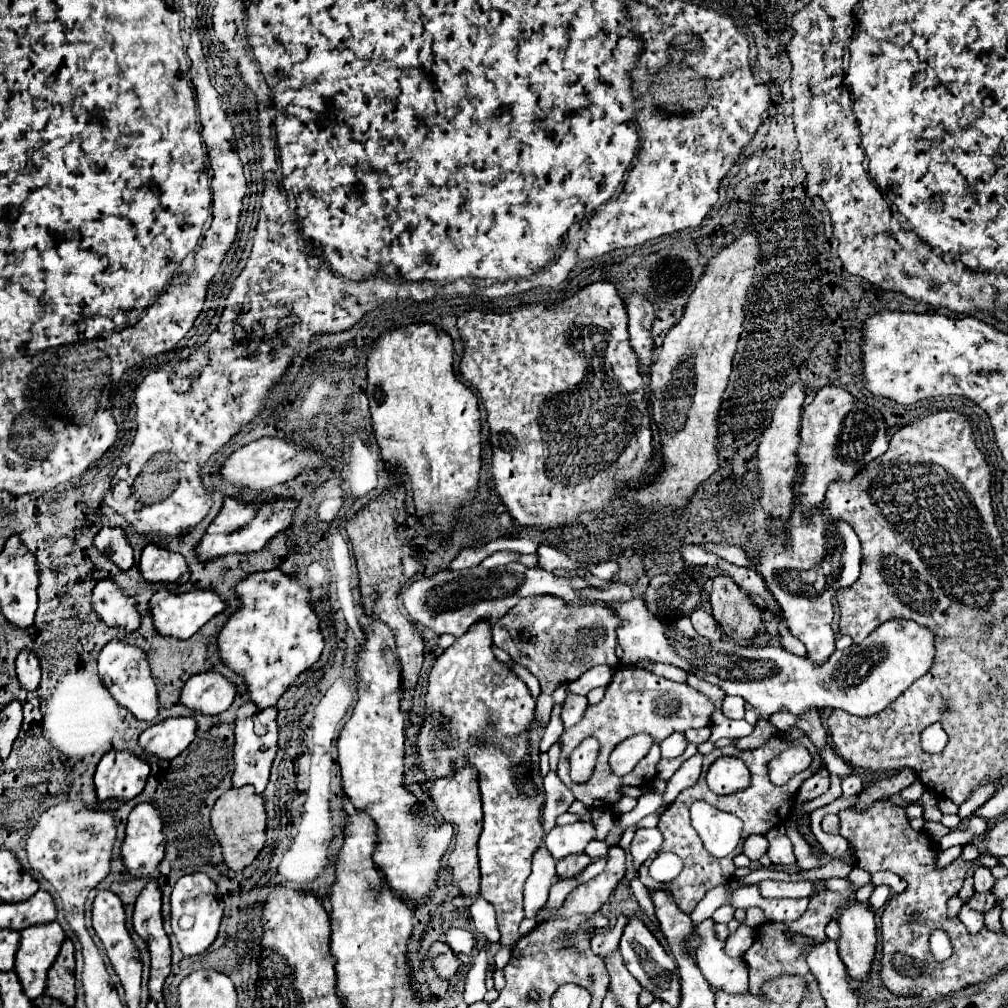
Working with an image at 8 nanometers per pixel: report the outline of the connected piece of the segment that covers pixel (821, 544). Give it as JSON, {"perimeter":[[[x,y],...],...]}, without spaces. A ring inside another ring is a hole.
{"perimeter":[[[823,386],[813,402],[803,410],[801,414],[801,444],[797,448],[797,458],[799,458],[799,468],[797,468],[797,478],[795,478],[795,494],[793,494],[793,510],[789,520],[783,524],[783,536],[777,536],[777,530],[769,530],[769,540],[763,546],[763,550],[755,556],[745,556],[743,548],[737,546],[727,546],[719,548],[719,544],[703,544],[707,552],[713,552],[731,564],[743,566],[743,568],[753,568],[761,574],[765,580],[769,592],[775,596],[777,604],[781,606],[781,612],[785,616],[789,632],[799,638],[807,646],[807,656],[813,660],[815,666],[821,666],[829,660],[829,656],[835,652],[835,632],[831,628],[833,620],[833,594],[839,588],[851,586],[859,578],[859,566],[861,566],[861,542],[855,534],[855,530],[843,522],[843,520],[833,520],[827,516],[823,510],[825,502],[825,492],[831,482],[843,480],[851,482],[871,460],[879,458],[885,454],[889,448],[889,438],[887,438],[887,426],[879,410],[873,410],[865,402],[859,402],[855,396],[851,396],[843,388],[835,386]],[[805,574],[817,574],[815,582],[801,582],[801,576]]]}

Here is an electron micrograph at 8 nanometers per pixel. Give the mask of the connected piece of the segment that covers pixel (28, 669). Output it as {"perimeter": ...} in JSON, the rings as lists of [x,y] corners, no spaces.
{"perimeter":[[[25,648],[17,656],[17,678],[25,690],[37,690],[41,680],[41,664],[33,650]]]}

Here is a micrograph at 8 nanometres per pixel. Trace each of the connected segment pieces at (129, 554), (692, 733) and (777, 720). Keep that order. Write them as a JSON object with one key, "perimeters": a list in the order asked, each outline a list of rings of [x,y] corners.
{"perimeters":[[[[103,528],[95,536],[95,546],[111,558],[121,570],[129,570],[135,562],[133,558],[133,546],[129,544],[123,528]]],[[[695,728],[695,730],[687,730],[685,732],[687,742],[693,742],[693,744],[703,744],[703,742],[709,740],[709,736],[711,736],[709,728]]],[[[777,712],[777,714],[773,714],[773,716],[769,718],[769,722],[771,722],[773,726],[777,726],[781,732],[785,732],[785,730],[789,730],[789,728],[795,726],[797,716],[795,716],[795,714],[789,714],[789,712]]]]}

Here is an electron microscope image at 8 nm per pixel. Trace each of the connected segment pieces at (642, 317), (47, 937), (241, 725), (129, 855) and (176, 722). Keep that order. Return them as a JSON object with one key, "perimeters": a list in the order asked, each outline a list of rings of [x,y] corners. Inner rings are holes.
{"perimeters":[[[[639,294],[631,296],[625,304],[627,304],[627,312],[629,312],[631,346],[639,358],[641,374],[647,376],[649,366],[653,364],[653,348],[655,348],[655,340],[651,334],[651,326],[655,320],[655,308],[651,302],[647,302]]],[[[57,920],[29,926],[21,932],[15,970],[17,976],[21,978],[23,992],[31,1000],[43,994],[47,986],[47,972],[55,962],[63,940],[65,932]]],[[[249,702],[239,710],[239,720],[235,726],[235,774],[233,774],[233,788],[241,788],[245,784],[255,786],[257,794],[263,794],[267,782],[269,782],[269,772],[271,772],[271,764],[275,760],[277,754],[277,740],[279,740],[279,728],[267,728],[267,726],[259,726],[255,722],[255,718],[261,714],[261,710]]],[[[141,802],[129,814],[123,862],[133,876],[153,874],[165,856],[163,818],[155,802]]],[[[193,716],[167,718],[149,726],[139,736],[139,744],[151,754],[169,760],[181,754],[195,740],[195,732],[197,732],[197,722]]]]}

